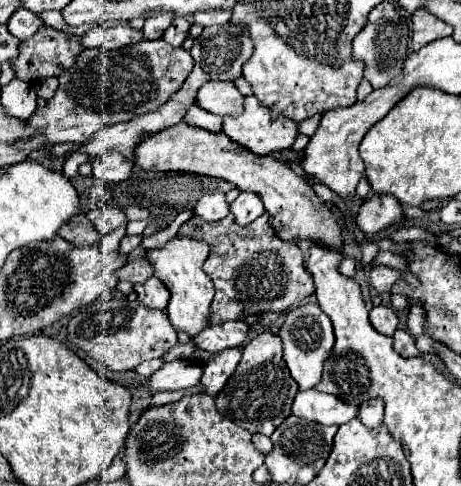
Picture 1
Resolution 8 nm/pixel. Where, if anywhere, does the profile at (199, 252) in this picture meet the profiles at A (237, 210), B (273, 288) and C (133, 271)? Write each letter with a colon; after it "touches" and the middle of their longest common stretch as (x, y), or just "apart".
A: apart
B: touches (204, 271)
C: touches (149, 262)

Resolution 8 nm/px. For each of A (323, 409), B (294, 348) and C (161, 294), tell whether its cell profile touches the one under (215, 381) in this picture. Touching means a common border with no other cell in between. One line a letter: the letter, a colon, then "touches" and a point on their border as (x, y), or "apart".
A: apart
B: apart
C: apart

